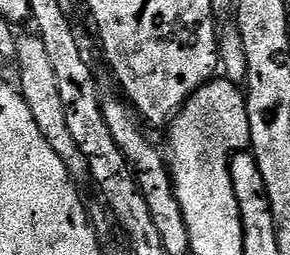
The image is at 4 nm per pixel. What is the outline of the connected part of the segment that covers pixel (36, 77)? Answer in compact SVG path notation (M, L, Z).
M37 34L22 36L18 40L18 80L24 102L28 102L28 108L32 110L32 116L36 118L36 126L40 126L40 132L44 138L48 138L48 144L68 166L71 177L85 177L88 173L88 162L84 154L80 154L80 146L72 139L72 133L68 131L68 121L64 115L64 105L60 99L60 89L56 87L56 73L52 71L52 65L48 62L48 50L44 50L44 42Z

